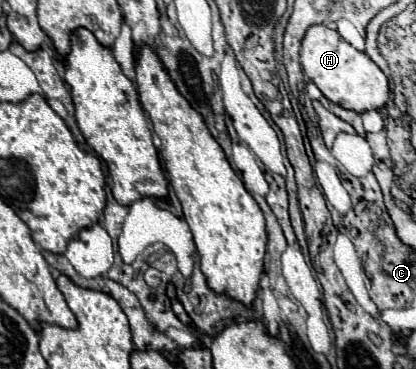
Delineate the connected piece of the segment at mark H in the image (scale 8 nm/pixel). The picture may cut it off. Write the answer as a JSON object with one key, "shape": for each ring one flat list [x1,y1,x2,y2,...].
{"shape":[[313,25,305,33,301,45,301,67,309,81,313,81,319,91,343,109,365,113,369,109,381,109,389,101,389,83,383,71,361,51,345,43,335,29,325,25]]}

